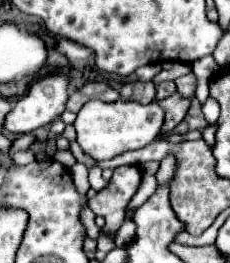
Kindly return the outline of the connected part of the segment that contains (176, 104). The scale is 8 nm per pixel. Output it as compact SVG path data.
M173 93L171 97L163 99L159 105L165 109L163 133L171 133L171 131L183 121L183 117L187 115L189 105L191 105L191 99L185 99L185 97L181 97L179 93Z

